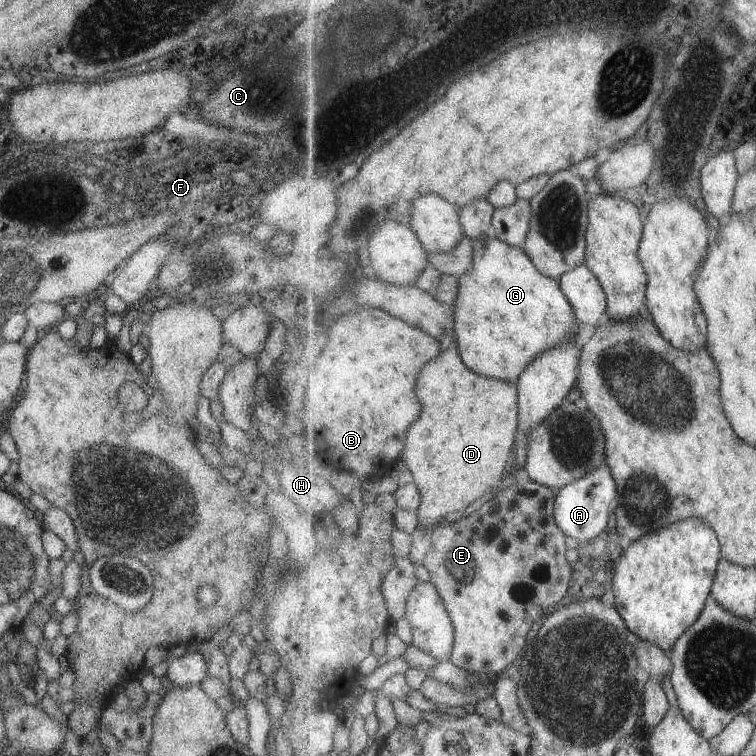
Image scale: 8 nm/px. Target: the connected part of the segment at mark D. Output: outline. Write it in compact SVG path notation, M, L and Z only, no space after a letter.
M453 345L446 351L441 351L439 356L436 356L432 361L429 361L421 371L421 378L417 380L417 390L419 390L419 398L425 406L423 416L409 428L409 440L404 450L402 458L413 471L414 482L420 488L422 494L422 503L418 511L418 528L433 529L439 526L441 519L445 518L449 513L465 510L469 504L473 504L477 498L481 498L483 494L493 491L502 481L506 474L507 464L509 464L509 457L516 445L516 432L520 424L520 406L518 399L518 388L515 383L508 383L491 377L484 377L483 375L473 372L465 363L461 356L460 350Z

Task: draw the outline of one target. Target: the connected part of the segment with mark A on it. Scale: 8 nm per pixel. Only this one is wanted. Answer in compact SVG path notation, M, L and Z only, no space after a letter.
M605 462L599 469L557 491L554 514L556 521L567 536L574 537L580 543L597 538L609 526L611 504L615 496L618 496L618 486L615 486L611 469Z

